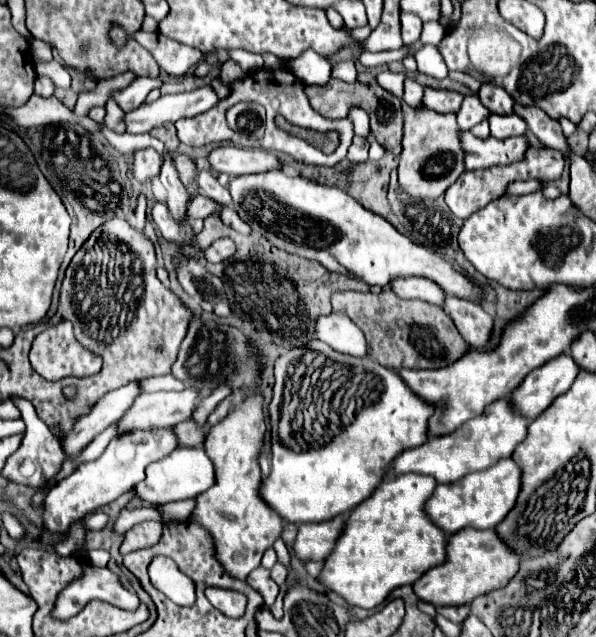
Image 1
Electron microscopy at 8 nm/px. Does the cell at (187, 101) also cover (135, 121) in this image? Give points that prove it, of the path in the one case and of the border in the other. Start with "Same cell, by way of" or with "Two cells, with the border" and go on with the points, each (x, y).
Same cell, by way of (160, 111)

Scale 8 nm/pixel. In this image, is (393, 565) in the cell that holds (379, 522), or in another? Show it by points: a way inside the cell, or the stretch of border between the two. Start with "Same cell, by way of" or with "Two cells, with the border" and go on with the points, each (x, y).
Same cell, by way of (379, 544)

